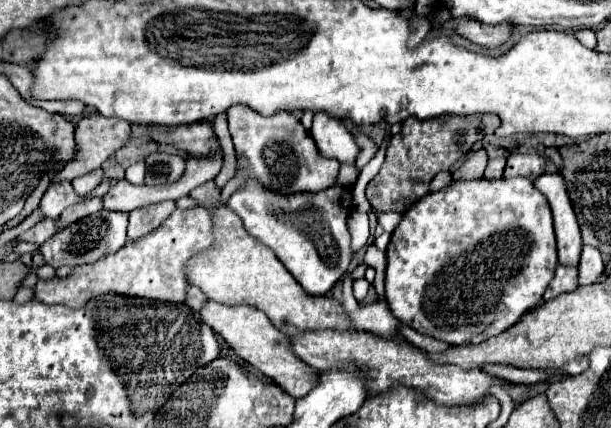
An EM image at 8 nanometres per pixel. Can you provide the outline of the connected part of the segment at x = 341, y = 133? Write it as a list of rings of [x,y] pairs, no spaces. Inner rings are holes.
[[[317,113],[313,117],[311,137],[315,139],[317,149],[323,157],[333,157],[339,163],[353,165],[361,151],[355,137],[341,125],[341,121],[327,117],[327,113]]]

